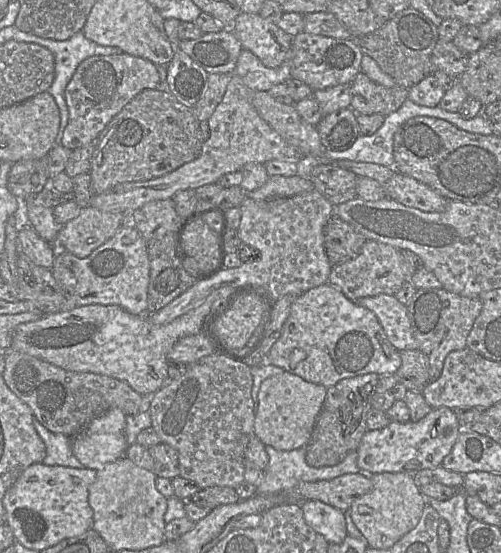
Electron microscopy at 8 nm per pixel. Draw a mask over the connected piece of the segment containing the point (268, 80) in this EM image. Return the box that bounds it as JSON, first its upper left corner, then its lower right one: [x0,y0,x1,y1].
[232,49,291,91]

